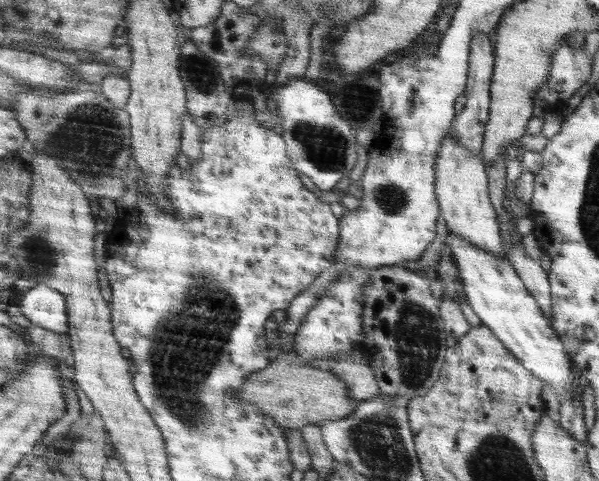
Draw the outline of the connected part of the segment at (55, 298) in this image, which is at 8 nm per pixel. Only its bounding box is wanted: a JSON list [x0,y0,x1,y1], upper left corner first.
[18,285,71,333]

